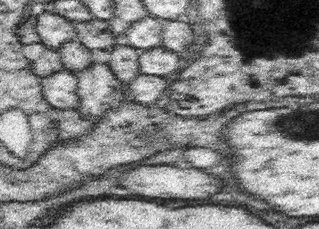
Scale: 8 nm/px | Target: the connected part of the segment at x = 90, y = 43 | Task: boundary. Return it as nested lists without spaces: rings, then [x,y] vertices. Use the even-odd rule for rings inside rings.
[[[92,19],[89,21],[74,21],[78,39],[91,50],[111,50],[116,46],[114,33],[107,20]]]

